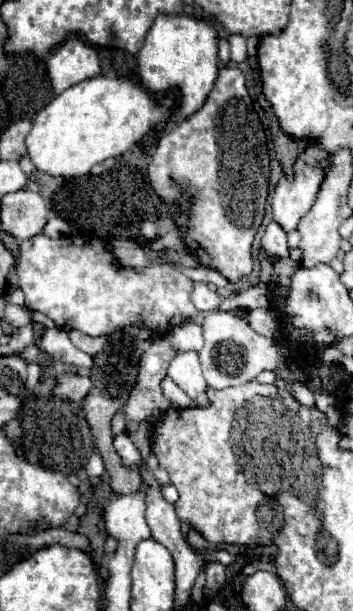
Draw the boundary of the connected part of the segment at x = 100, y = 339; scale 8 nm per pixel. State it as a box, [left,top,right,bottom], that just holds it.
[68,330,109,356]

